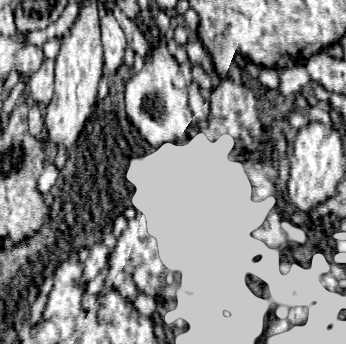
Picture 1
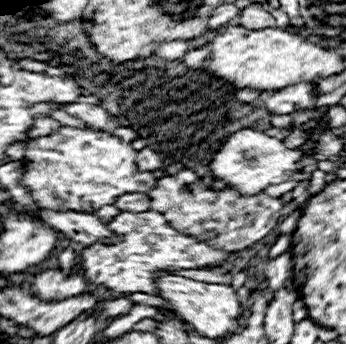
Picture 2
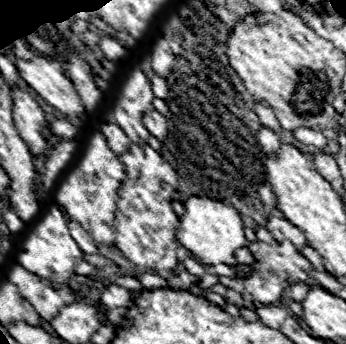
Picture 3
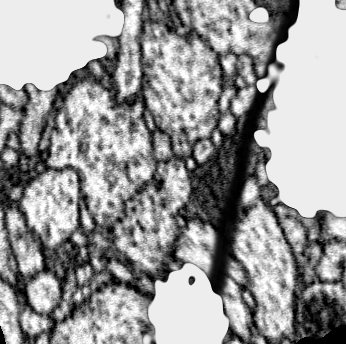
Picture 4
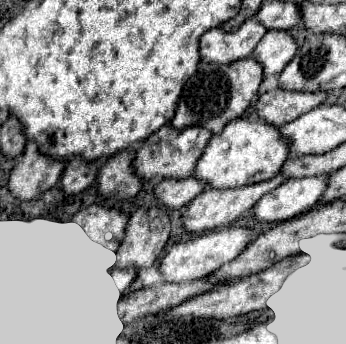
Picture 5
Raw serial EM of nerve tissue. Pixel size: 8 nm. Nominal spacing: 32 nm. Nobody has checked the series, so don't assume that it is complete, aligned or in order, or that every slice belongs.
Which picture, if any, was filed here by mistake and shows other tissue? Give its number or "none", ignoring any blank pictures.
5

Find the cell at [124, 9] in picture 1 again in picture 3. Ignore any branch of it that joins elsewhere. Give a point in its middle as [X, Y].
[297, 292]

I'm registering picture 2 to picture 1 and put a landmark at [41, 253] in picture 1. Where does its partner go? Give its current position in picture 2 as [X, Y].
[85, 61]

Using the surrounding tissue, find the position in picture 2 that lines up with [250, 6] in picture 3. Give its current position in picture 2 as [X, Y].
[74, 20]

